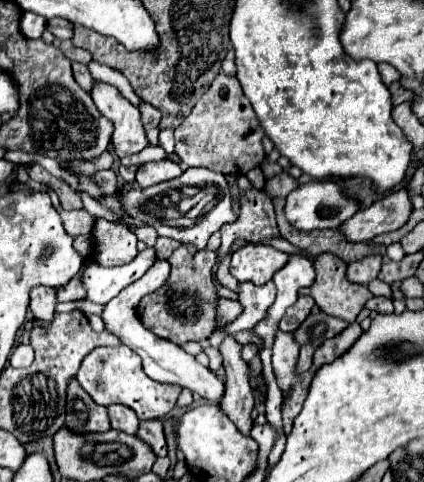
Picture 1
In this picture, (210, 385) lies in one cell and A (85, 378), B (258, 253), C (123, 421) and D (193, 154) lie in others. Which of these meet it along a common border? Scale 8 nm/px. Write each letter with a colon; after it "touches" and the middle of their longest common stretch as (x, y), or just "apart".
A: touches (145, 372)
B: apart
C: apart
D: apart

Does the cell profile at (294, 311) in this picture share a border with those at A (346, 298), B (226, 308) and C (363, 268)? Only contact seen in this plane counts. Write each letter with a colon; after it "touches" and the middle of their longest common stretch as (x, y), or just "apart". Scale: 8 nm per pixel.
A: touches (309, 295)
B: apart
C: apart

